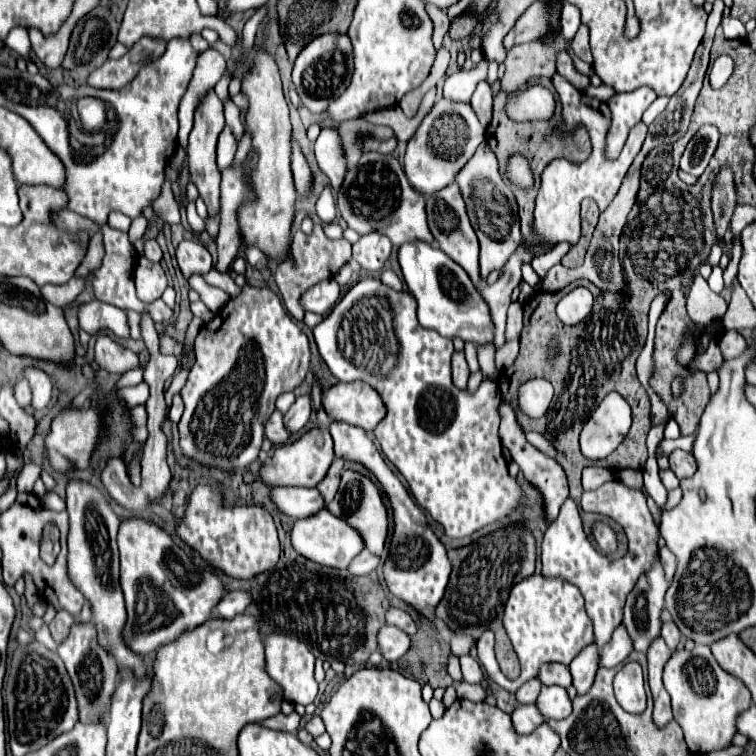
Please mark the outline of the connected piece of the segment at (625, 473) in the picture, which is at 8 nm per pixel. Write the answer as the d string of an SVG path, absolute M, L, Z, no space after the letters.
M623 469L623 471L619 471L619 481L631 489L641 489L643 473L639 469Z

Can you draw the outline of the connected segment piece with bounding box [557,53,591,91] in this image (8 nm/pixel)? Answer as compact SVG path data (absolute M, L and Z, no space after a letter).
M559 53L559 55L557 55L557 71L559 71L559 75L563 75L573 87L577 87L579 91L585 91L585 89L591 85L589 77L581 75L581 73L575 69L575 65L573 65L573 61L571 61L571 57L569 57L567 53Z

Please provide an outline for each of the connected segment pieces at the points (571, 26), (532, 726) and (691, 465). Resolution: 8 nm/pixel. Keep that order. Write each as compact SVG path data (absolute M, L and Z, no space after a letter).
M565 3L563 5L563 11L561 11L561 33L565 35L565 39L571 39L577 29L579 29L581 21L579 21L579 13L577 13L577 7L575 5L569 5Z
M519 705L517 711L511 713L511 717L513 717L513 727L523 735L535 731L545 721L545 717L539 713L537 705Z
M679 449L669 455L669 465L671 465L671 471L673 471L679 479L691 477L691 475L695 473L695 469L697 469L695 457L689 455L689 453L685 453L685 451L679 451Z

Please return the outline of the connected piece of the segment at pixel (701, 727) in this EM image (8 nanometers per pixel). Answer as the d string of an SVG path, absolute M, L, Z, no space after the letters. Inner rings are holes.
M695 645L691 651L673 651L663 669L663 685L671 695L675 721L681 725L685 743L693 755L727 749L737 733L737 717L751 707L751 693L745 683L723 671L705 645Z

